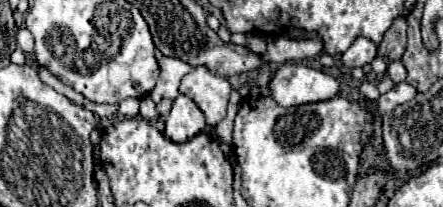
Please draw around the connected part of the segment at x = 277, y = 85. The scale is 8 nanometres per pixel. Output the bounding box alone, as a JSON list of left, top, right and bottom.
[269,64,339,106]

